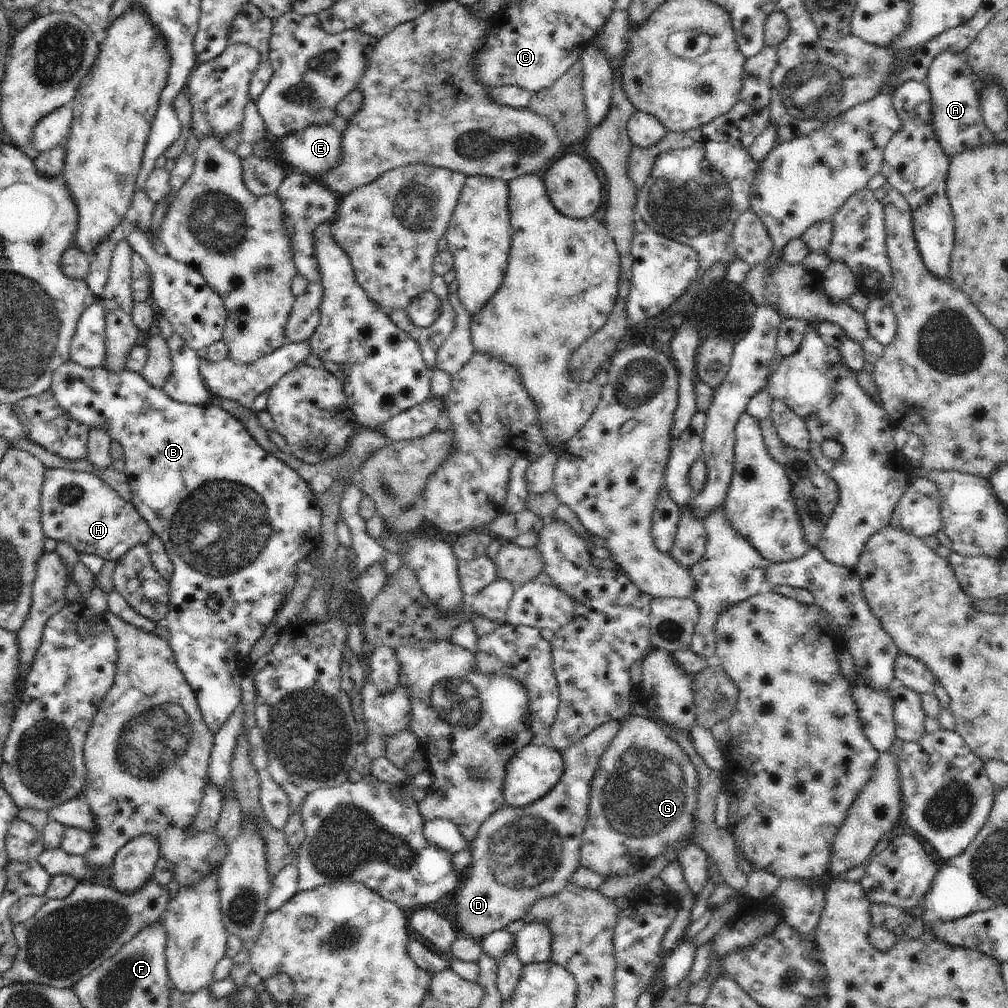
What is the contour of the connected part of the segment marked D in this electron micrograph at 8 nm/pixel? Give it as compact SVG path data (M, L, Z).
M607 722L564 750L564 774L544 798L528 806L504 804L484 820L469 844L471 863L463 873L456 898L458 933L482 941L489 934L522 920L538 900L552 898L568 886L581 866L579 852L588 824L592 780L621 723Z

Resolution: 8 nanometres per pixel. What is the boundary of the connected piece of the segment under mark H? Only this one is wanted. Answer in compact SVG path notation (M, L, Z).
M65 468L47 469L41 488L42 530L46 538L57 542L68 542L79 554L97 554L104 560L122 558L130 548L147 544L154 536L148 523L140 516L136 507L125 501L108 483L89 472L72 471Z

